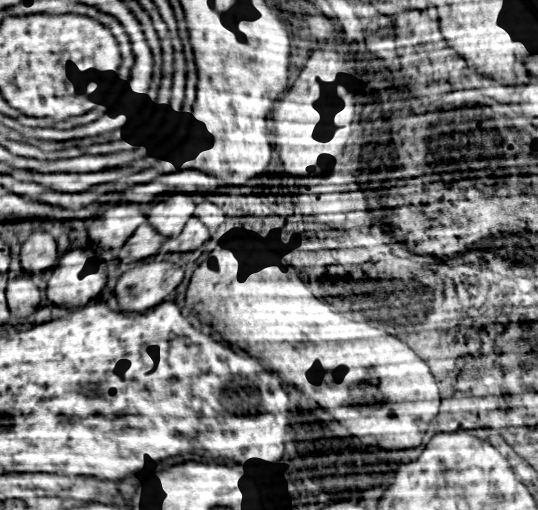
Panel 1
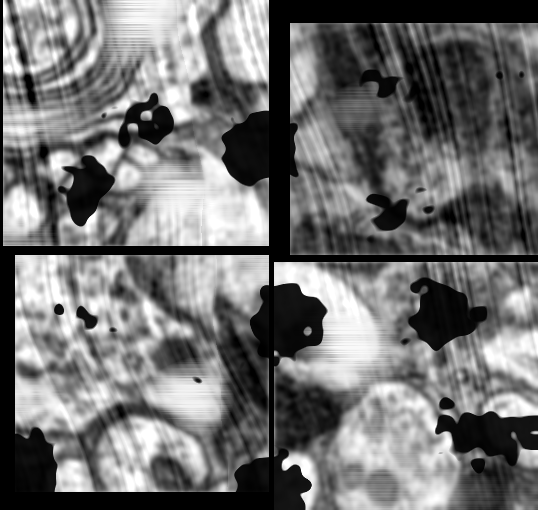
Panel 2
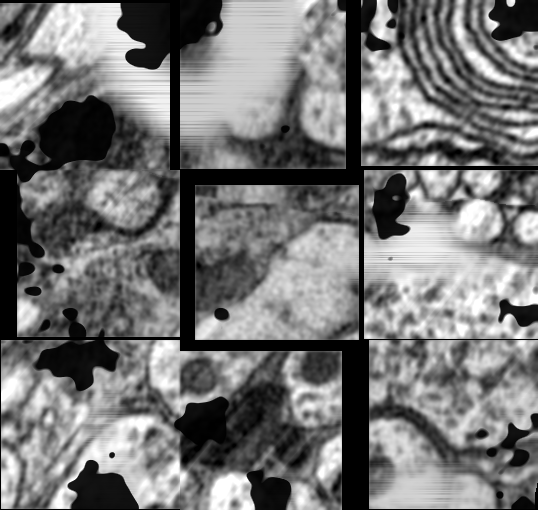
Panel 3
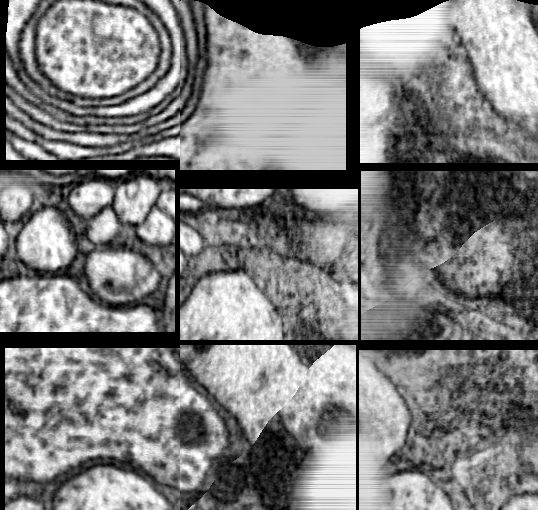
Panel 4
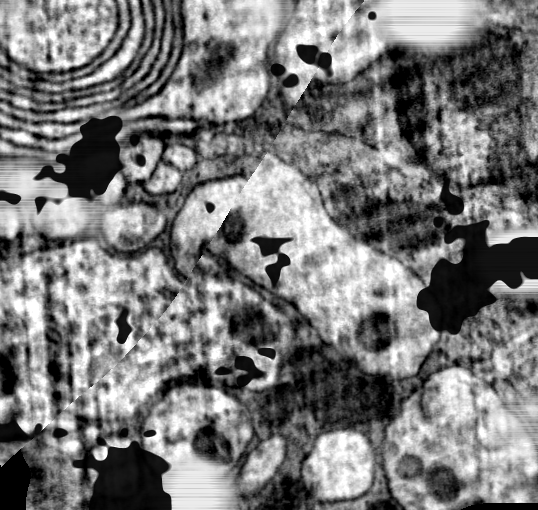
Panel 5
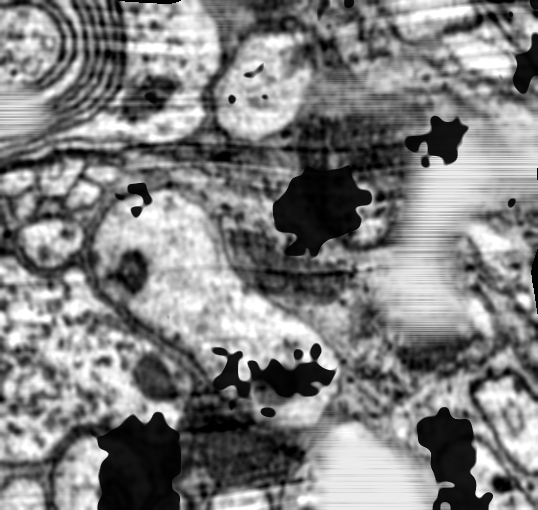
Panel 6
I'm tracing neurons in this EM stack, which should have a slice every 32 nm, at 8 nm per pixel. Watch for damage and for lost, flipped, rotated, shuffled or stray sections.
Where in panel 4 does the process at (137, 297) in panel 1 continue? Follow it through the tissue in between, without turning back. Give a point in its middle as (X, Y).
(123, 277)

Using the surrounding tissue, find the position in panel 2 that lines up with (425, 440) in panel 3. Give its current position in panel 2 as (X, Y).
(111, 432)

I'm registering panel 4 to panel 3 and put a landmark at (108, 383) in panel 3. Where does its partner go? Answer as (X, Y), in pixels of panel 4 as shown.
(442, 444)

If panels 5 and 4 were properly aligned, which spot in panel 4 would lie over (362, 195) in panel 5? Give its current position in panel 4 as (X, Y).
(317, 330)

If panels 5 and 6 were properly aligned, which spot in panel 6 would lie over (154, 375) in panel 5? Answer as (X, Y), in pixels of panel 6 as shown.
(62, 421)

